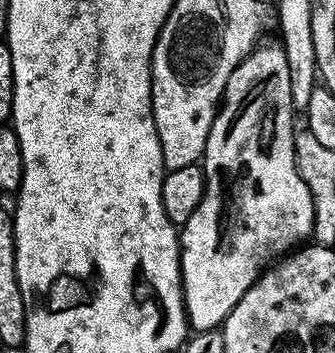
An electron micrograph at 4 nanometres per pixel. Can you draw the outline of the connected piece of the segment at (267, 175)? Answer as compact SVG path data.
M265 45L254 48L227 80L203 155L205 191L199 200L199 208L191 212L191 220L179 230L185 316L197 332L218 329L235 304L243 300L247 288L251 288L271 264L300 247L312 235L316 224L312 193L296 166L291 68L287 68L284 45Z

